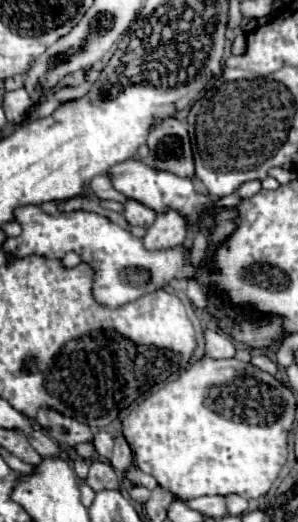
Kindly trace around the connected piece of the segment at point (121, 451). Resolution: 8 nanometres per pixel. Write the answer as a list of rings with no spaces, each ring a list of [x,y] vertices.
[[[123,436],[115,438],[115,448],[113,448],[111,466],[113,466],[117,472],[125,472],[131,464],[133,464],[133,452],[131,452],[127,440],[125,440]]]

